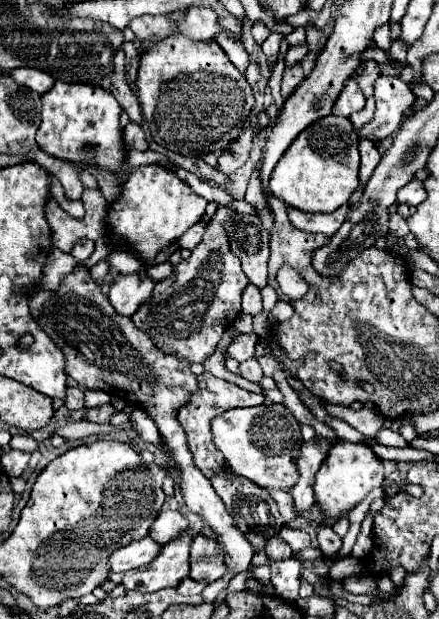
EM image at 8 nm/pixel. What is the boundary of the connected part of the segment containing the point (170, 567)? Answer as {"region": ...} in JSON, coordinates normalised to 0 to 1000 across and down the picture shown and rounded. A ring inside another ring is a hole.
{"region":[[[426,861],[380,877],[353,906],[280,929],[285,952],[349,958],[380,948],[408,948],[408,942],[431,932],[431,880],[435,864]]]}

